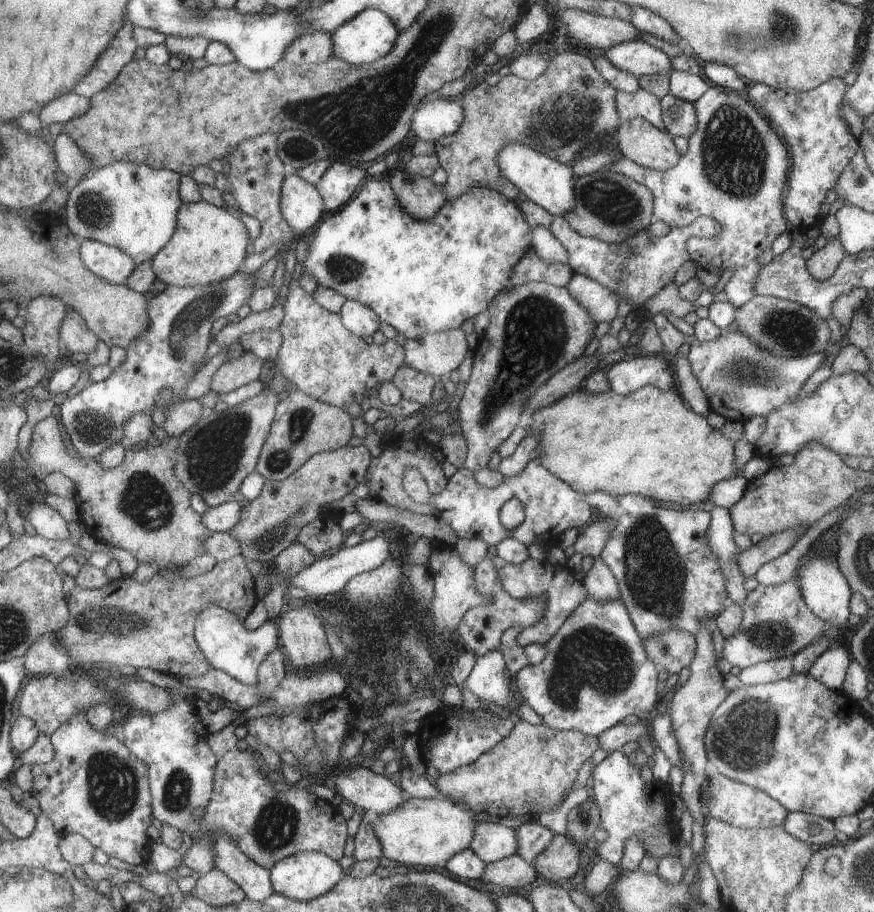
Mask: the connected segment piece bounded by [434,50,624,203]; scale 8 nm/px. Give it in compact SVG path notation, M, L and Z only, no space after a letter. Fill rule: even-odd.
M558 52L549 64L549 67L534 80L522 79L510 74L496 78L495 85L489 85L487 79L465 92L458 101L464 109L464 120L461 127L453 134L438 137L435 144L435 155L439 166L447 174L447 182L443 186L447 202L456 200L478 184L490 184L490 188L501 192L506 198L517 200L521 190L502 172L499 167L499 153L511 143L526 145L551 159L568 164L574 160L588 144L594 140L606 142L610 134L615 134L617 128L624 122L617 111L617 89L613 87L597 71L593 60L578 54L578 52Z

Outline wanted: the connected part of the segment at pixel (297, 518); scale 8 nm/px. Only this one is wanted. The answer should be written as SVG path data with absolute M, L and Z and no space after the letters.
M344 445L336 451L324 451L308 459L288 479L267 480L260 496L241 510L241 519L231 532L241 544L242 556L261 563L274 560L296 542L305 524L322 515L321 508L325 504L339 502L366 480L370 461L370 452L364 445Z

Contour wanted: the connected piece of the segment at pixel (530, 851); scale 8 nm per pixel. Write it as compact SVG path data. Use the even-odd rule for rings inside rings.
M527 822L514 827L517 833L517 855L530 863L550 844L556 836L552 829L543 827L538 822Z

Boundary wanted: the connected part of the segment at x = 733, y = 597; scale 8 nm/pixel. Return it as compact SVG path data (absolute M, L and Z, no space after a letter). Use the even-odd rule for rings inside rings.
M715 506L711 510L712 522L709 524L707 536L714 554L722 564L726 576L726 588L730 601L734 604L745 606L747 591L744 589L745 576L737 563L737 554L741 551L733 539L733 522L729 509Z

